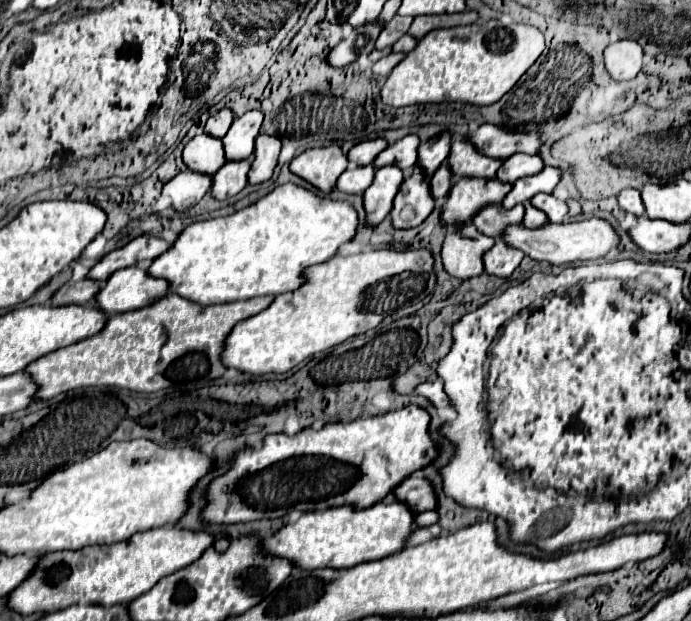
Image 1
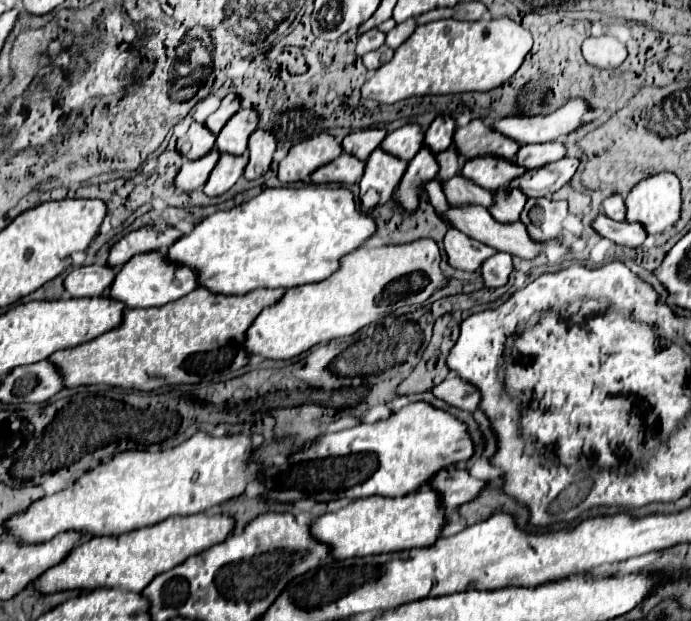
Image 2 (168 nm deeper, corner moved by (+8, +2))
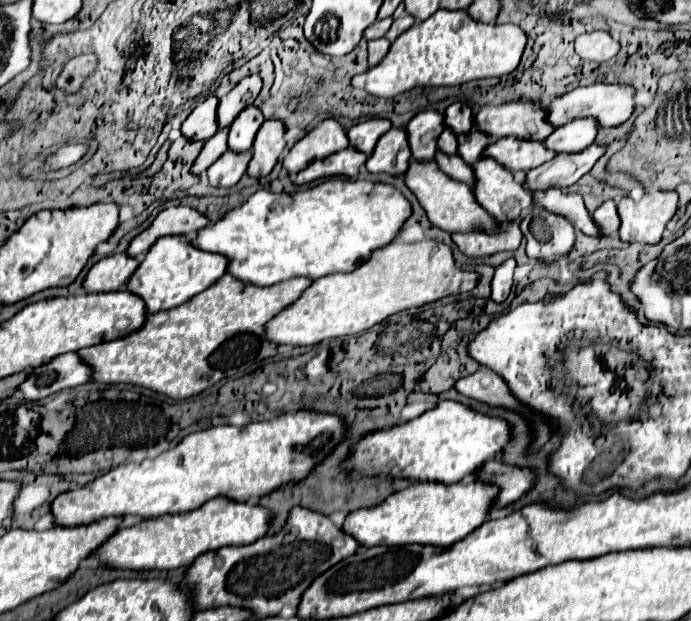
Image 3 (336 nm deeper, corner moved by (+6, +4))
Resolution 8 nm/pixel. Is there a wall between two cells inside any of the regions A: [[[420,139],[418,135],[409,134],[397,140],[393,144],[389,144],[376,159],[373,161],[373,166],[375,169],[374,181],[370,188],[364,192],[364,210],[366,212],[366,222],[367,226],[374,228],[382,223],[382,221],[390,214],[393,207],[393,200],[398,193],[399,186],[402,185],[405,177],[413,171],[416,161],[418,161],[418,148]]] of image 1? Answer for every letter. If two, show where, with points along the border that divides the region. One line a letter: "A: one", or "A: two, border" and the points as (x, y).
A: two, border (375, 171), (386, 165), (396, 165), (406, 175)

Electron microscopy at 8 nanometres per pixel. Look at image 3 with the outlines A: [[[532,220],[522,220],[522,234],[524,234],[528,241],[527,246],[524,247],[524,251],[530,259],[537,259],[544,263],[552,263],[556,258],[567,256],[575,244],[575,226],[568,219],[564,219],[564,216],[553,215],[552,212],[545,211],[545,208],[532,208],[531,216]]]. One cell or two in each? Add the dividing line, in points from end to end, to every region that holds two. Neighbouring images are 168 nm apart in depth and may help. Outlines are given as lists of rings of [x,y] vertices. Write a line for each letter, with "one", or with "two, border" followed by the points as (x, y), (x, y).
A: one

